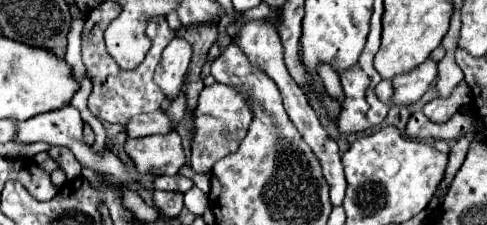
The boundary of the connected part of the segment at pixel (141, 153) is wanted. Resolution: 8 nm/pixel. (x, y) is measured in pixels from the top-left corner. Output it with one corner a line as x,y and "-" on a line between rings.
176,131
128,139
124,143
124,151
132,159
138,175
176,175
186,163
182,139

